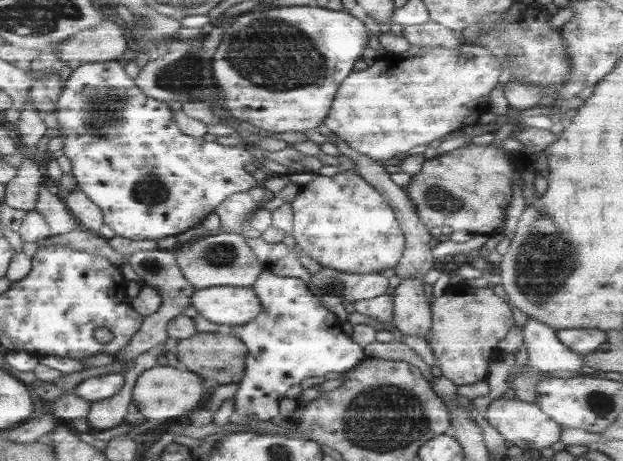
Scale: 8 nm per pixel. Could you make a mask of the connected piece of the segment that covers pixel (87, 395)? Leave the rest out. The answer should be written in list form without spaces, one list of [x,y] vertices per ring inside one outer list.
[[[120,371],[85,379],[75,388],[75,394],[91,404],[114,397],[125,386],[125,375]]]

